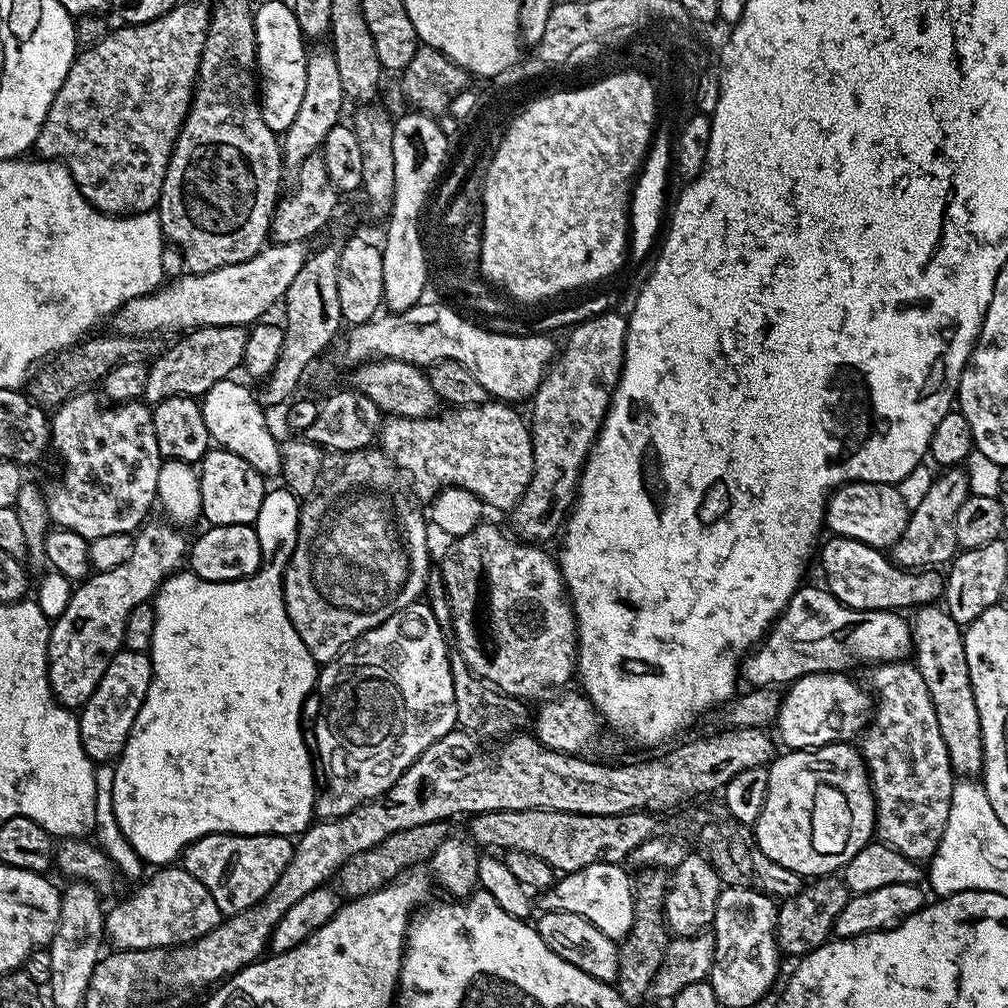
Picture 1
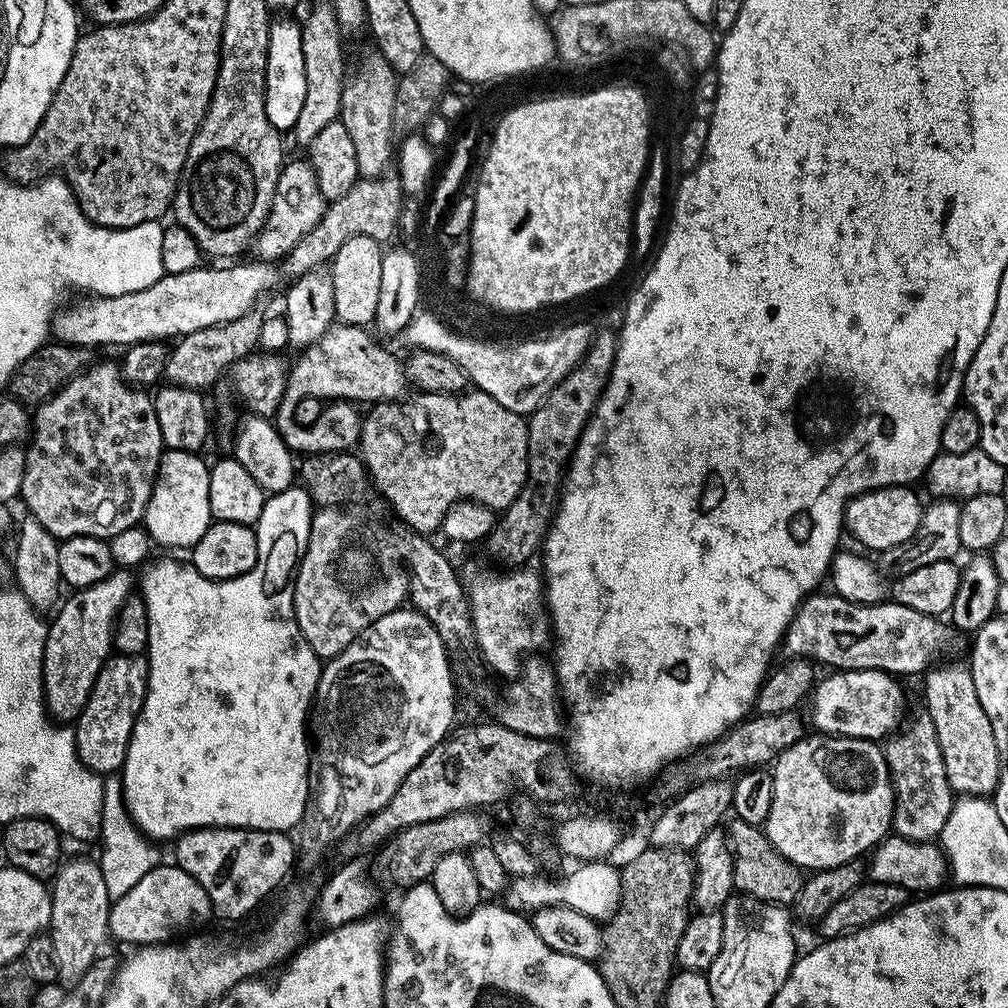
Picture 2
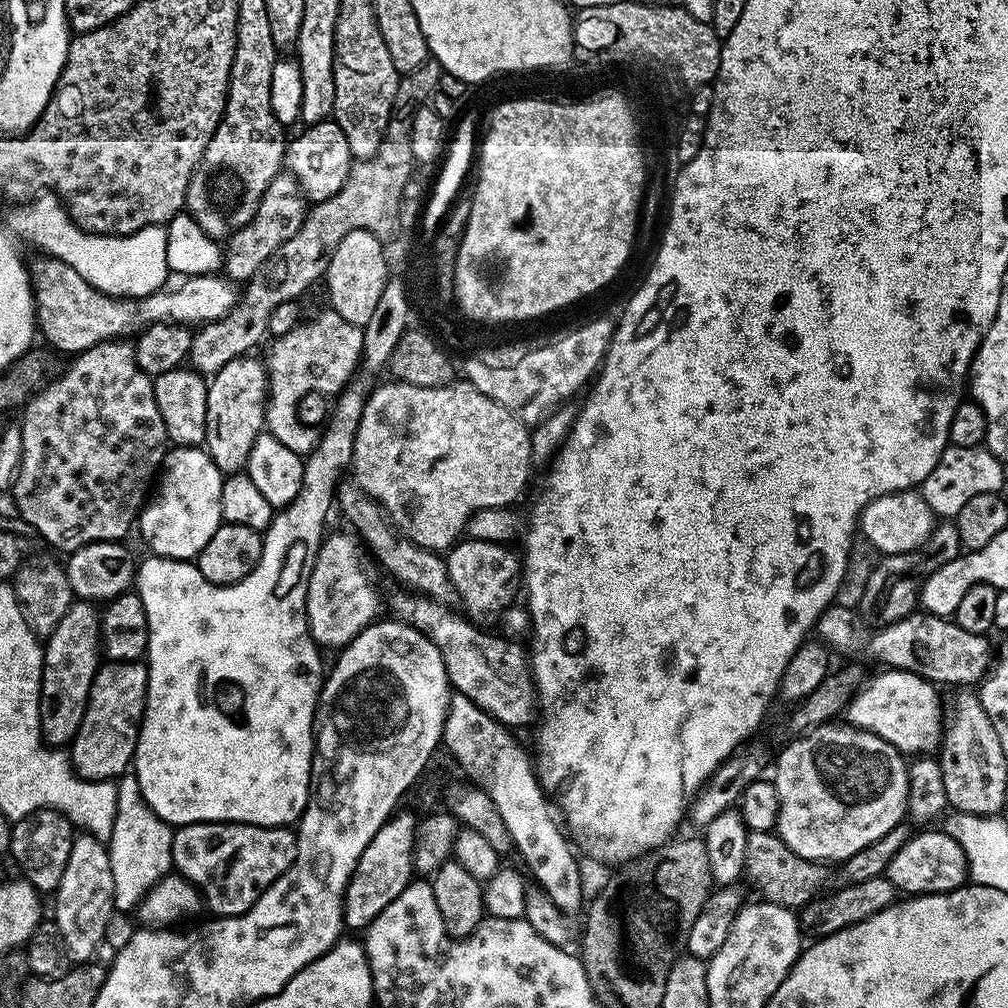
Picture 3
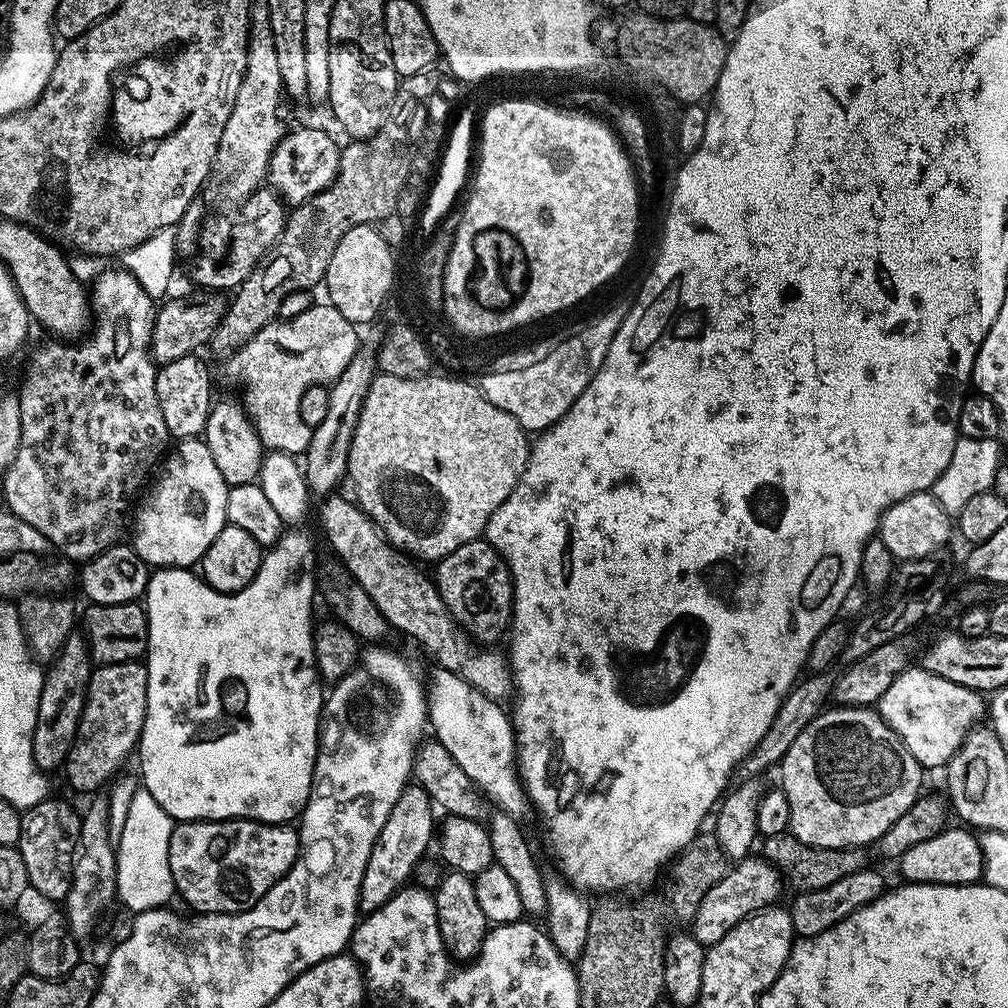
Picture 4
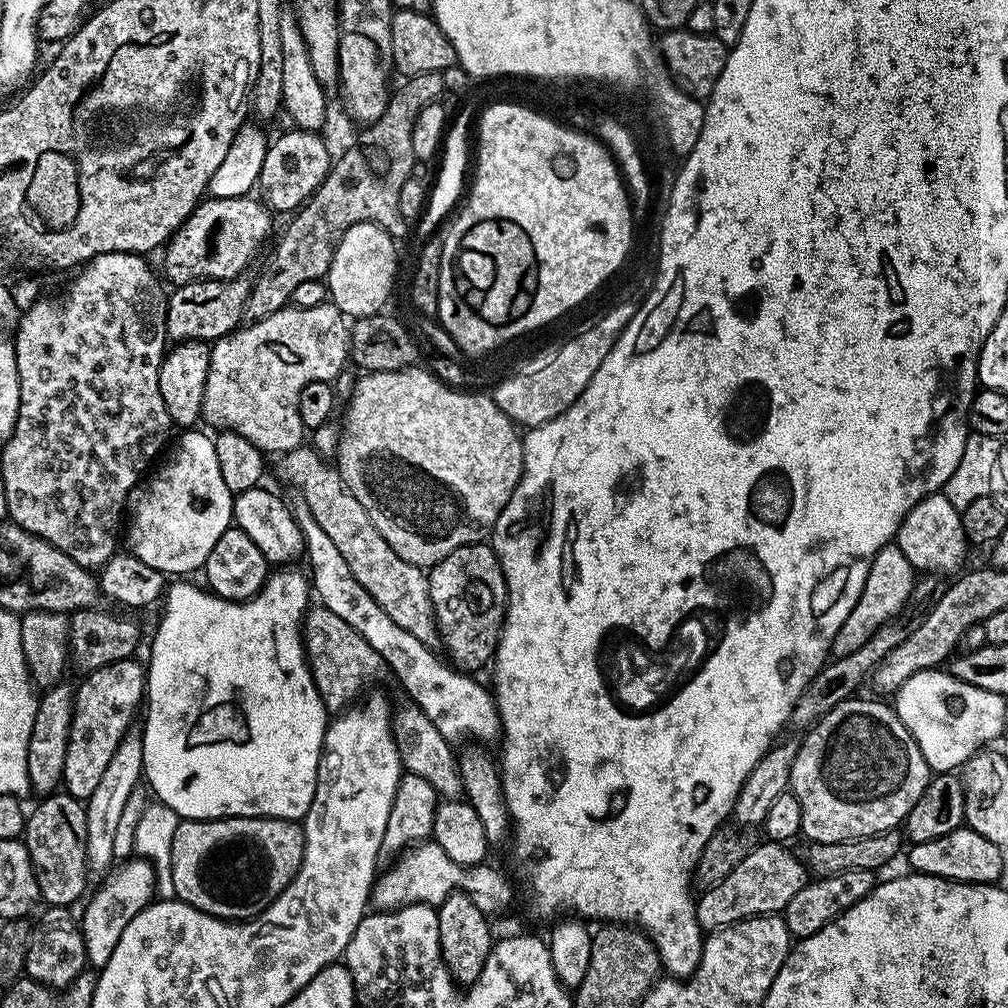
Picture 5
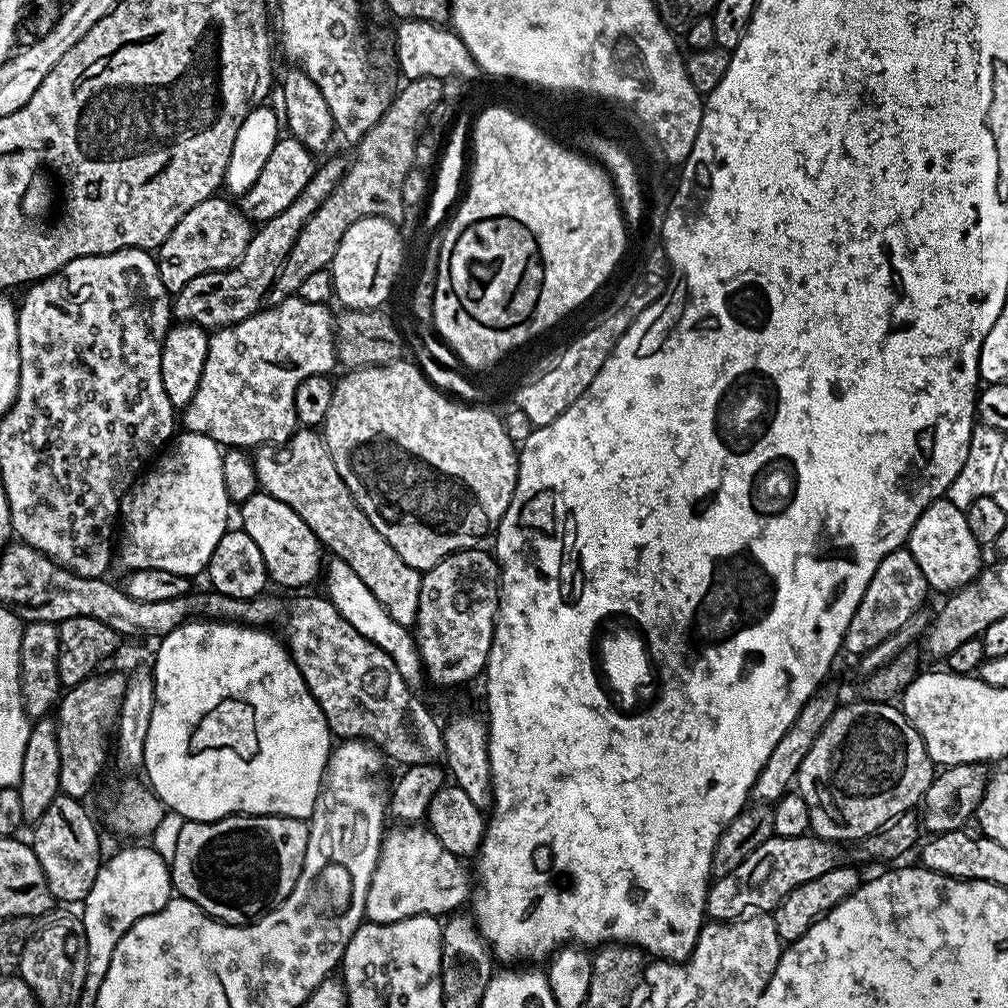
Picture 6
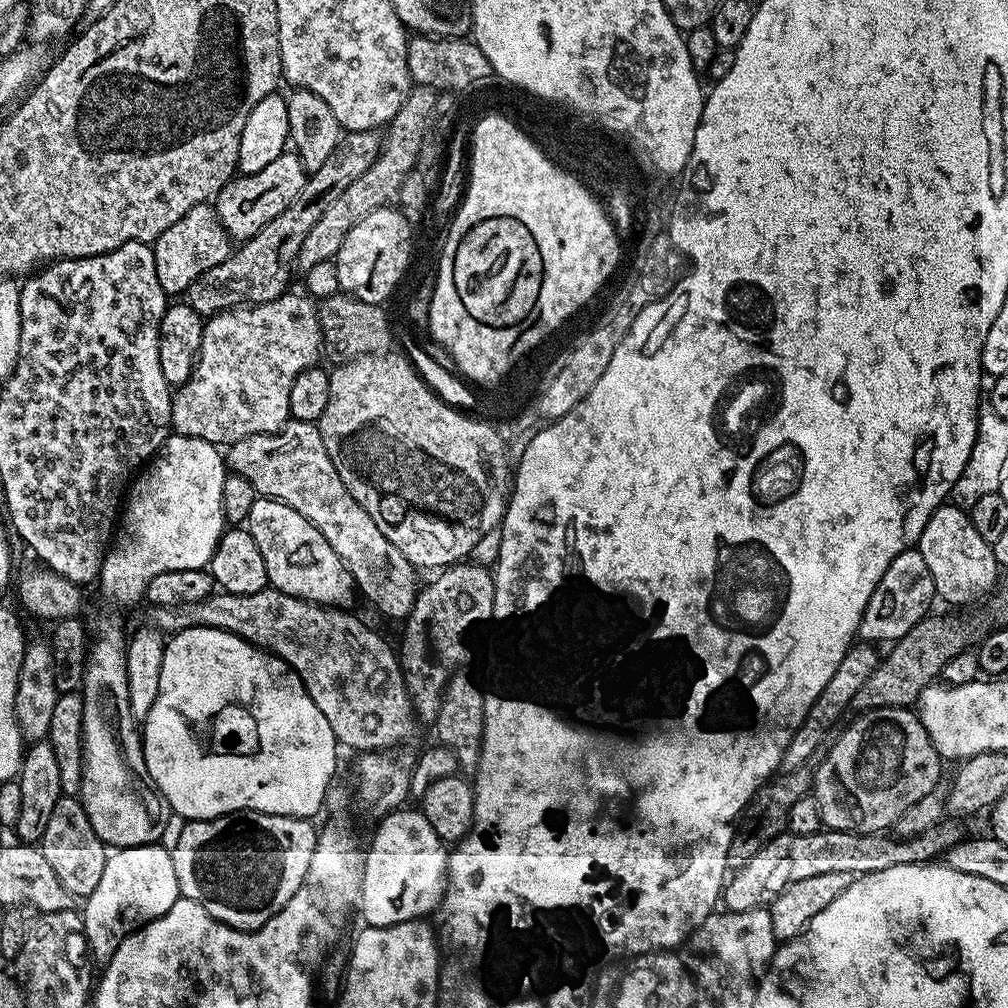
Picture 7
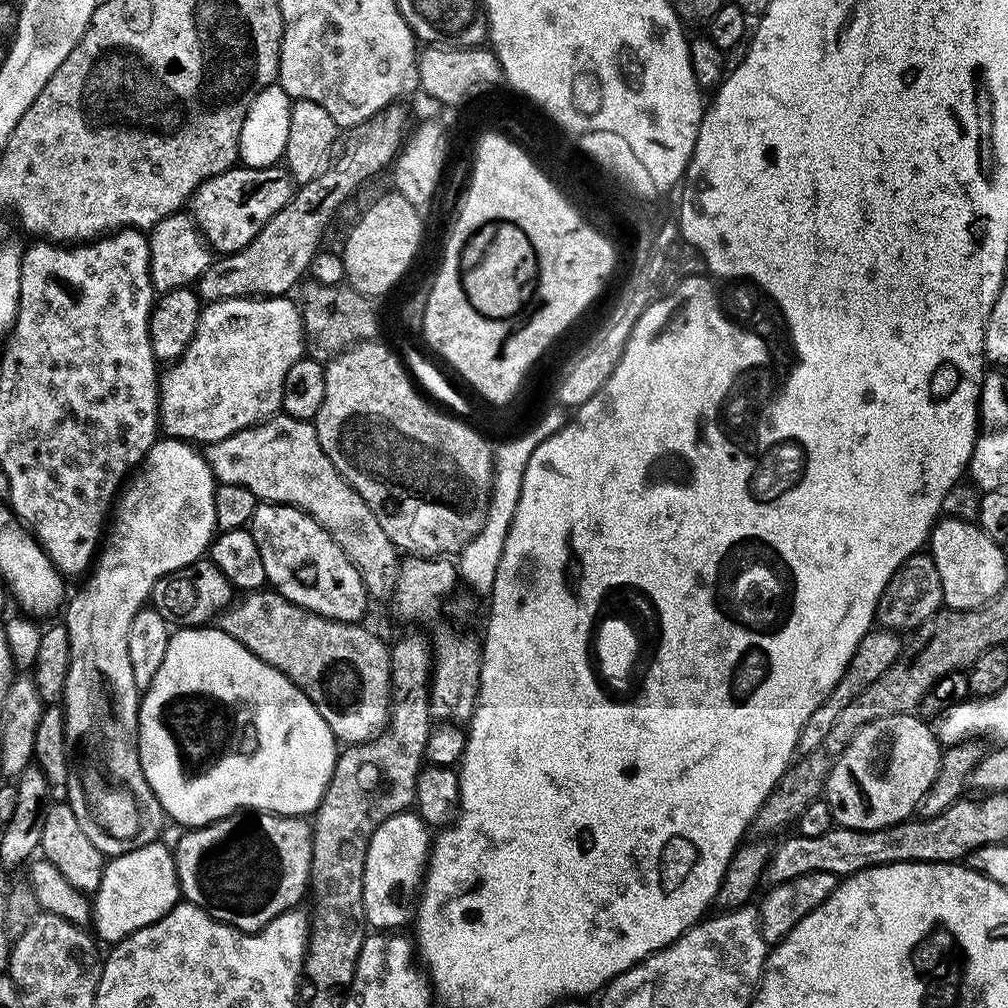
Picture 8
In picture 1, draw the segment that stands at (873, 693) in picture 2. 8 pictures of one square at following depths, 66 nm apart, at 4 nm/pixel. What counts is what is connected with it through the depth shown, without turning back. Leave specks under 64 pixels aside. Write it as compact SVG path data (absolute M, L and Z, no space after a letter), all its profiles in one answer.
M815 672L793 681L781 697L774 721L777 739L787 749L799 750L849 743L859 737L871 721L874 702L850 677L847 673Z

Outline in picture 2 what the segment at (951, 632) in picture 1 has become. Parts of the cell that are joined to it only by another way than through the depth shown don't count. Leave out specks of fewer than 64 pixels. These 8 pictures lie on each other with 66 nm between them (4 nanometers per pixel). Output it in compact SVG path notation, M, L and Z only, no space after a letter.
M956 662L937 663L923 673L926 715L934 722L946 778L953 793L964 798L988 798L995 793L1000 781L1000 751L998 742L994 742L994 726L990 726L990 718L986 718L982 702L978 702L971 667L967 663L952 663Z

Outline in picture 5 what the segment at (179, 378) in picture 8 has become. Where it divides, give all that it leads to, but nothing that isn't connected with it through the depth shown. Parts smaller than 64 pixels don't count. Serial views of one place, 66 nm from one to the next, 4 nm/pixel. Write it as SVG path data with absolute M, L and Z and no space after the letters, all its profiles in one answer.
M327 300L310 307L285 305L211 345L201 419L216 430L238 433L265 454L299 448L306 438L298 414L302 386L315 380L335 381L345 371L350 351L351 329L336 304Z

